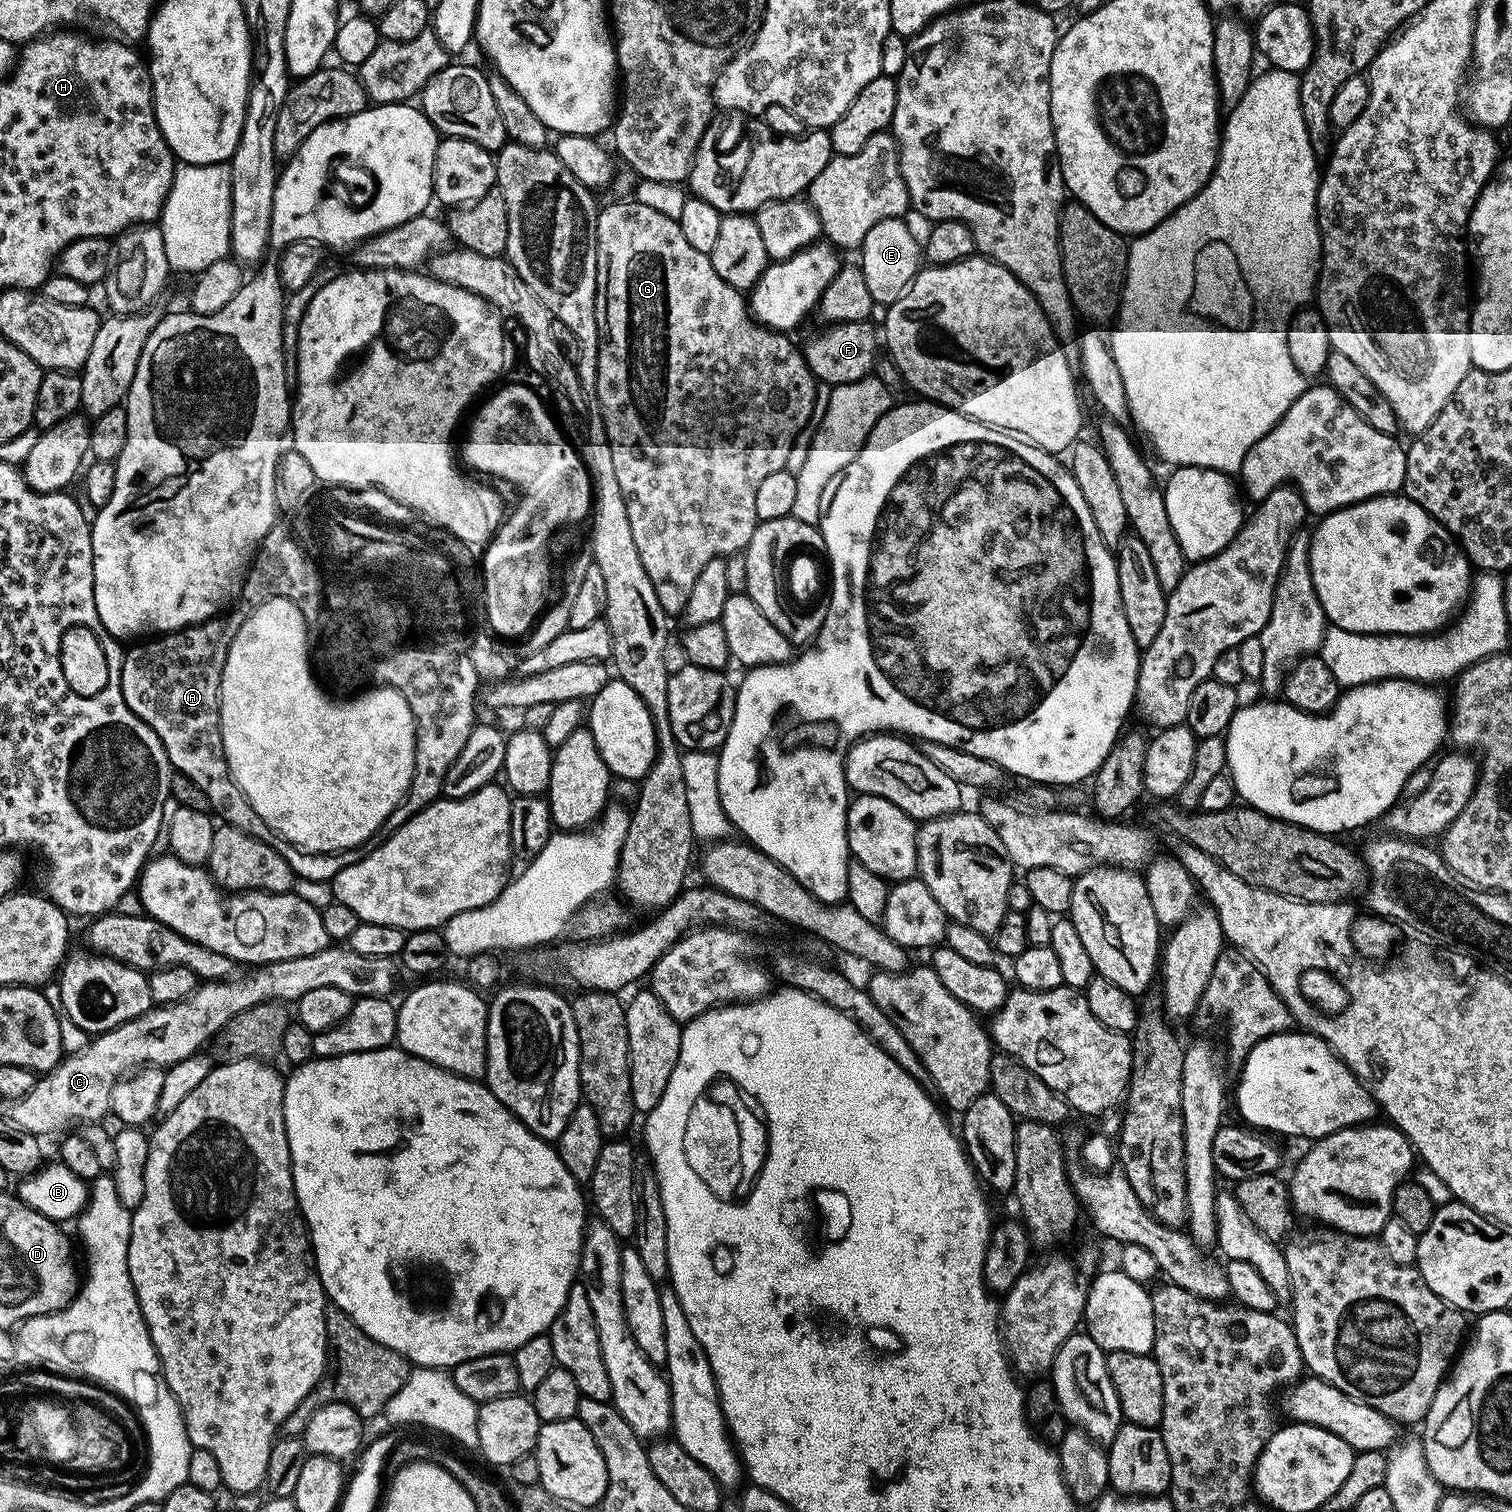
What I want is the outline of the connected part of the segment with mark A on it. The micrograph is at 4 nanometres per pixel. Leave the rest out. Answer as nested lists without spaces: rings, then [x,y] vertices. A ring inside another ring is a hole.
[[[243,611],[231,612],[213,616],[212,619],[204,620],[201,624],[192,624],[180,632],[166,632],[157,635],[144,642],[149,642],[149,644],[133,643],[131,645],[133,648],[129,652],[127,649],[123,653],[124,661],[120,667],[120,685],[122,694],[126,698],[126,706],[130,706],[132,713],[142,722],[146,722],[146,726],[150,726],[150,730],[154,730],[154,734],[158,734],[173,769],[186,774],[186,778],[191,778],[194,782],[198,782],[198,786],[202,786],[202,791],[206,794],[206,799],[212,807],[211,815],[213,817],[219,818],[230,826],[238,826],[238,830],[269,844],[274,851],[282,854],[282,858],[286,858],[286,862],[290,862],[290,870],[299,879],[310,882],[322,882],[323,880],[331,882],[338,874],[338,870],[346,870],[346,866],[350,866],[364,857],[365,849],[363,847],[347,848],[345,852],[337,853],[308,852],[297,844],[291,844],[286,838],[272,832],[270,826],[266,826],[266,822],[262,822],[262,818],[258,818],[258,813],[254,811],[254,806],[250,806],[246,794],[242,794],[240,787],[232,781],[232,771],[229,770],[226,762],[220,733],[220,683],[222,682],[222,670],[226,666],[226,654],[230,650],[230,642],[234,642],[234,634],[238,634],[245,613]]]

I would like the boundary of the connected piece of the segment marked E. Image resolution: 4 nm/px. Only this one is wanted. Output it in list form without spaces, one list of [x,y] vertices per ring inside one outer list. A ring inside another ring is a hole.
[[[891,216],[880,220],[870,229],[870,234],[858,249],[858,263],[862,274],[866,274],[866,286],[870,289],[873,304],[893,304],[902,298],[922,267],[922,244],[912,233],[907,219]]]

